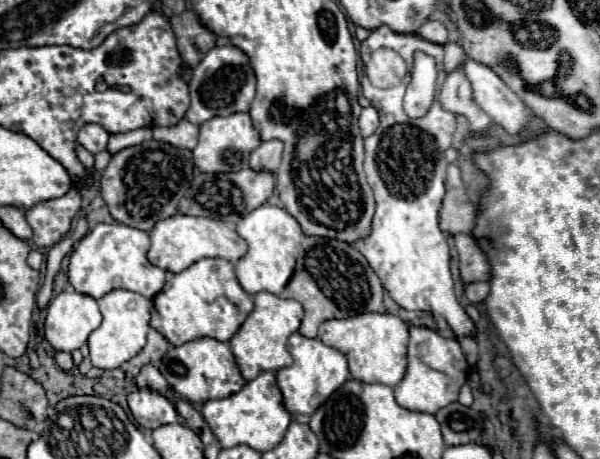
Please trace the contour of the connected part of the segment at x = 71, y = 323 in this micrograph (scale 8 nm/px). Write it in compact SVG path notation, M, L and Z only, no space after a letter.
M76 291L58 293L50 305L44 323L44 339L56 351L80 349L88 335L102 323L98 303Z

